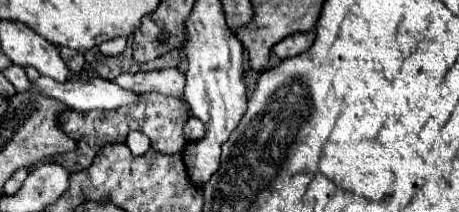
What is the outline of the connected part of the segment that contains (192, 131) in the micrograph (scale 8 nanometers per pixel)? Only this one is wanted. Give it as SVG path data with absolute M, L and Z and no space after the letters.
M191 116L191 118L189 118L189 122L185 124L185 136L187 136L187 140L189 140L189 142L199 140L199 138L203 138L203 136L205 136L205 126L201 124L201 120L199 120L199 118L195 118L195 116Z

